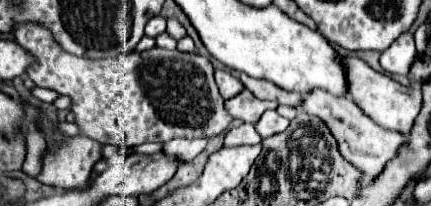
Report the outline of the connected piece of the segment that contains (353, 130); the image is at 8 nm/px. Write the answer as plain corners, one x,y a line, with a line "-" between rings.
314,89
312,93
306,93
306,97
302,99
300,105
308,115
316,115
320,117
332,131
332,135
338,141
340,153
352,163
356,165
360,171
364,171
364,185
368,185
376,173
380,173
386,165
388,159
392,159
398,151
398,147
406,141
406,137
402,133
396,131
388,131
380,125
376,125
368,115
364,115
364,111
350,99
350,97
336,97
330,93
324,93
322,89

